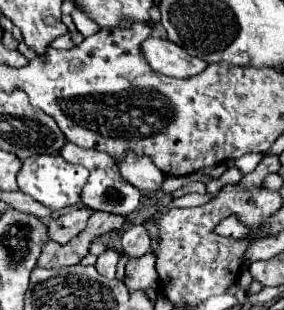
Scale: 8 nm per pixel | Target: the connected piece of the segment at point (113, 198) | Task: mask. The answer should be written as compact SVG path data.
M66 142L60 150L60 156L70 162L70 164L82 164L90 170L88 182L82 188L80 200L92 208L92 210L104 210L104 212L114 212L114 214L130 214L136 210L138 202L140 202L140 190L136 190L130 182L124 182L124 178L120 176L120 170L116 168L116 162L112 156L104 154L104 152L96 152L96 150L86 150L80 148L72 142Z

